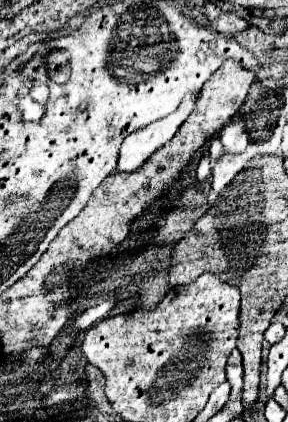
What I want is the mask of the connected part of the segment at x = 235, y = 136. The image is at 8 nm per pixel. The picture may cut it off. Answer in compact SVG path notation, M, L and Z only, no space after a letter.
M230 123L230 125L226 125L222 129L220 141L224 145L224 151L232 153L232 155L242 153L248 147L248 135L246 135L246 131L240 125L234 125L234 123Z

